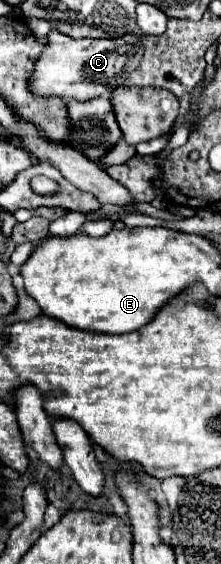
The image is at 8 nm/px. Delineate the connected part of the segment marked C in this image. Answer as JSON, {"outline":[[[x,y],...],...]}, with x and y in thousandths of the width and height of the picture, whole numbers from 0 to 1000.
{"outline":[[[226,55],[208,87],[163,112],[163,126],[136,137],[136,161],[181,172],[262,168],[281,176],[398,179],[452,168],[489,168],[498,158],[561,151],[588,129],[633,115],[652,80],[615,62],[561,62],[525,69],[317,69],[281,59]]]}

